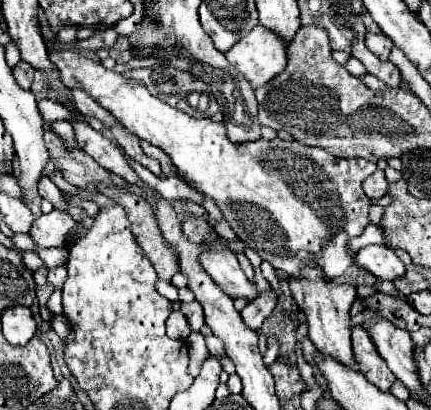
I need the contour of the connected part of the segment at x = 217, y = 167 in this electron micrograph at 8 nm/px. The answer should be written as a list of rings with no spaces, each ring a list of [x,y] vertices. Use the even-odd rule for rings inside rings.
[[[56,48],[54,54],[62,56],[58,72],[68,88],[88,92],[88,96],[112,112],[130,132],[164,150],[196,190],[216,200],[236,236],[258,252],[262,260],[286,272],[290,278],[312,260],[320,264],[322,276],[328,282],[376,286],[376,276],[356,266],[348,250],[350,238],[360,236],[370,224],[368,208],[372,202],[364,194],[362,182],[376,172],[374,162],[364,158],[342,160],[322,148],[280,138],[232,144],[222,122],[192,118],[152,96],[146,86],[130,82],[126,76],[106,70],[100,62],[88,60],[74,50]],[[328,236],[332,236],[332,240],[324,242]]]

